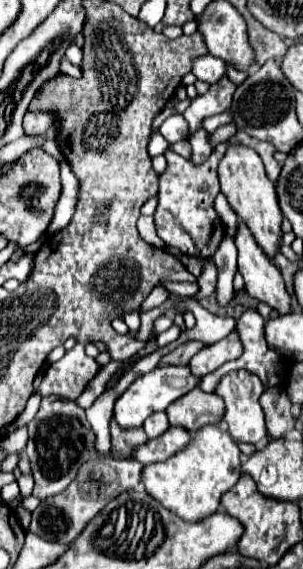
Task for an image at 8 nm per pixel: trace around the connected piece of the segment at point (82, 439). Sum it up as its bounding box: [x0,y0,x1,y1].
[28,397,94,499]

